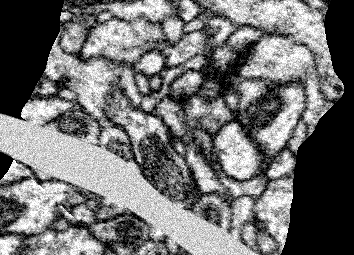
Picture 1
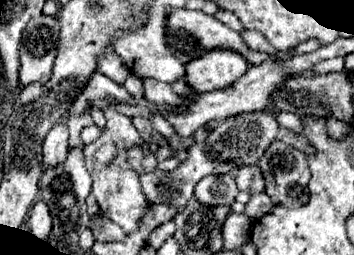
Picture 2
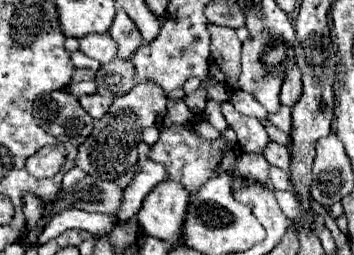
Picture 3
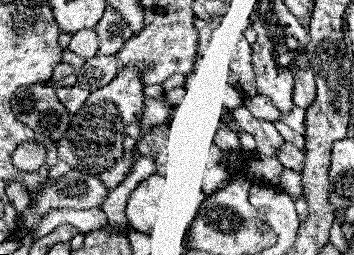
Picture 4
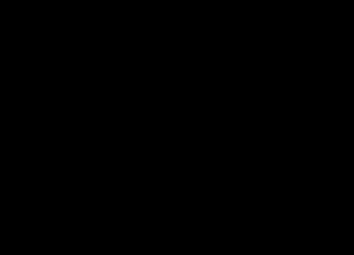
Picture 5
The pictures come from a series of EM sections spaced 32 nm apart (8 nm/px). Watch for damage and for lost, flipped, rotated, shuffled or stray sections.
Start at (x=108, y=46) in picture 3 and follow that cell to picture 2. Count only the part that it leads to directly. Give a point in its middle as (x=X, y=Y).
(x=237, y=227)

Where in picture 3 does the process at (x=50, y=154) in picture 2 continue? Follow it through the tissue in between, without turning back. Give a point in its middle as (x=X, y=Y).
(x=291, y=90)

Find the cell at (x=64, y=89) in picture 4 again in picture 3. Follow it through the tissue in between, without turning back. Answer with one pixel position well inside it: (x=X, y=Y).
(x=97, y=105)

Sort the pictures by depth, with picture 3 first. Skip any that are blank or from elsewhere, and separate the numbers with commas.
3, 4, 1, 2

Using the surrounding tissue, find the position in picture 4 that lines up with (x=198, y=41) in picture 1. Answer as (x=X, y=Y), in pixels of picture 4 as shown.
(x=267, y=135)

